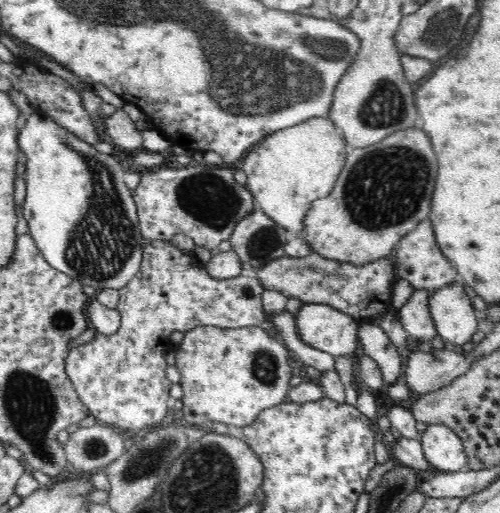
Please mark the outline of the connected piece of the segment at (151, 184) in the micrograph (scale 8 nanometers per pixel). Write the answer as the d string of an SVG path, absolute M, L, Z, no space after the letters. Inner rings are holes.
M202 162L183 168L158 166L145 170L132 196L145 239L172 242L176 235L185 235L194 245L210 251L217 249L221 242L230 241L235 224L256 207L247 186L235 180L233 171Z

